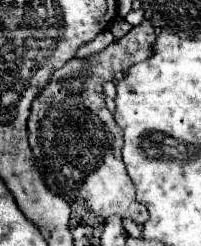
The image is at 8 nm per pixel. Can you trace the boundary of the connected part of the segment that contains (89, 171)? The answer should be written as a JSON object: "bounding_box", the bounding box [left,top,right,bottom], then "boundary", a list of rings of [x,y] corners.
{"bounding_box":[27,18,155,225],"boundary":[[[144,18],[123,39],[111,43],[99,55],[93,55],[93,59],[71,59],[65,67],[55,71],[51,83],[39,93],[31,107],[27,123],[29,147],[47,189],[67,203],[81,203],[89,213],[103,219],[119,215],[121,219],[133,219],[137,225],[143,225],[149,217],[145,205],[135,199],[135,187],[121,159],[123,135],[111,111],[105,107],[101,85],[111,81],[115,71],[127,71],[133,63],[147,59],[153,41],[155,31]]]}

